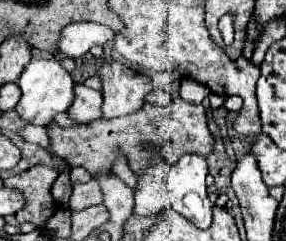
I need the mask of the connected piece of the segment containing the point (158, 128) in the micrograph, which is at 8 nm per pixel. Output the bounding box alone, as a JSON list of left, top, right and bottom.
[46,97,214,175]

